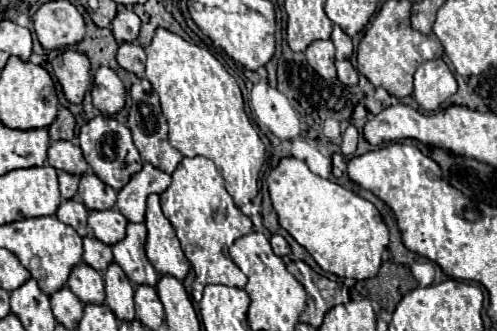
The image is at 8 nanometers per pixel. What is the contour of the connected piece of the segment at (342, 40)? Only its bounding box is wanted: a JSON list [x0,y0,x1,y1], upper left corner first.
[332,26,354,60]

